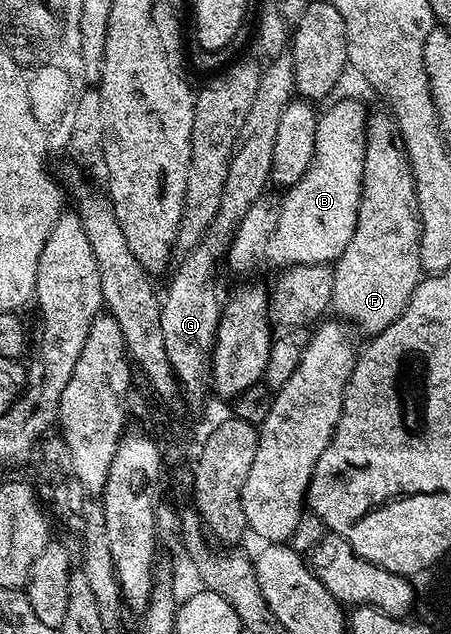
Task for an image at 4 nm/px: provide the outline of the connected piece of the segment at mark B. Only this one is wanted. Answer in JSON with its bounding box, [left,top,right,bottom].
[226,98,370,274]

